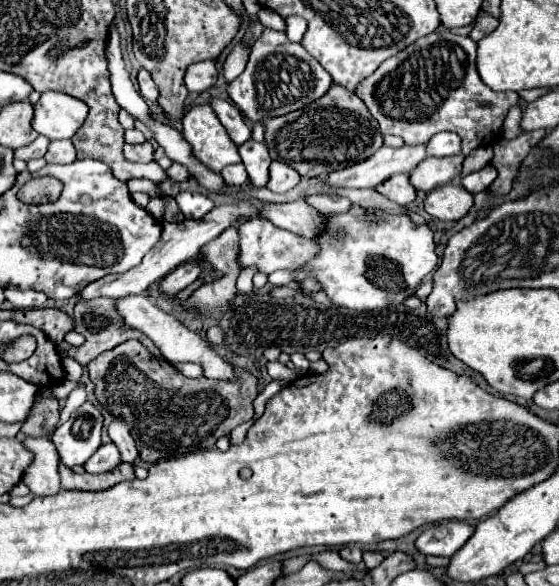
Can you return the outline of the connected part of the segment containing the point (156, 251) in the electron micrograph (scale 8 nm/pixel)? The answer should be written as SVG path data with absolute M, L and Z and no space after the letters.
M232 202L232 204L224 204L218 208L212 208L212 212L208 212L204 218L200 220L184 220L180 224L164 224L162 230L162 238L160 242L144 256L144 262L124 274L108 274L96 282L90 282L88 286L84 286L82 290L78 290L78 300L92 300L92 298L126 298L128 294L142 294L148 290L148 286L160 278L164 278L170 270L174 270L176 266L192 260L200 248L204 246L204 242L210 242L212 238L218 238L228 226L232 226L234 222L242 222L248 220L252 216L260 216L260 208L252 206L250 202Z

